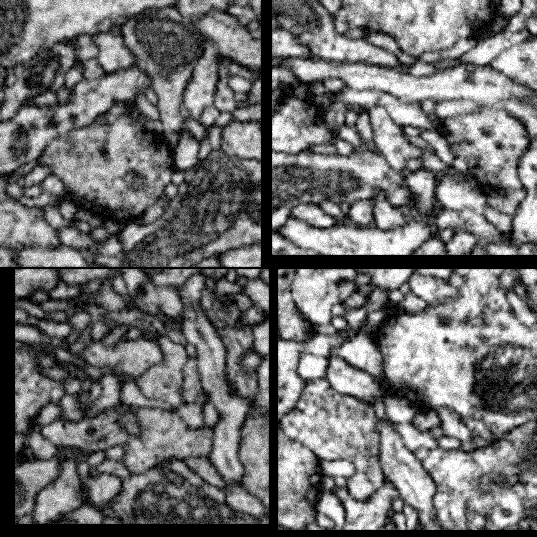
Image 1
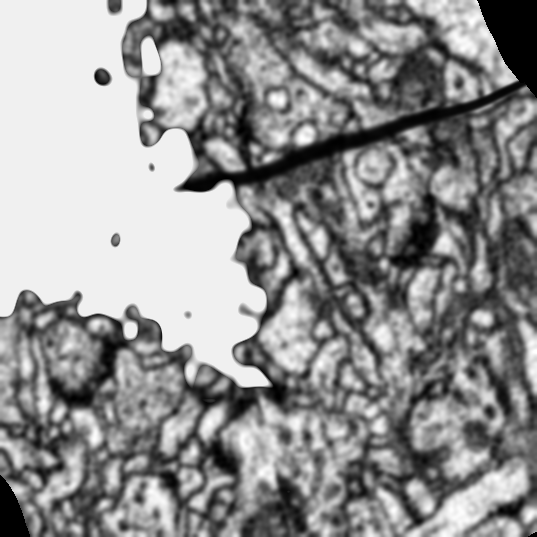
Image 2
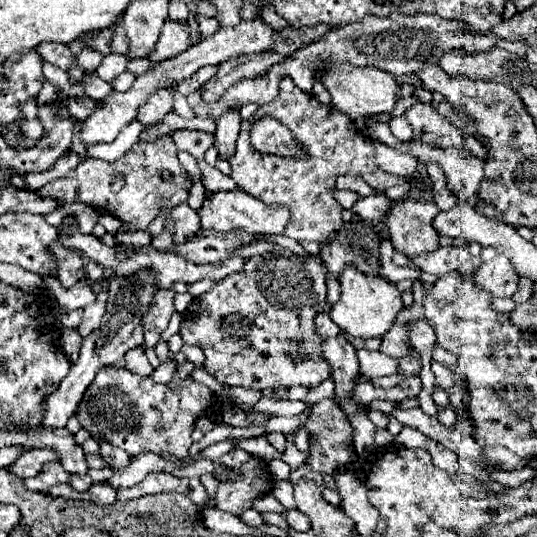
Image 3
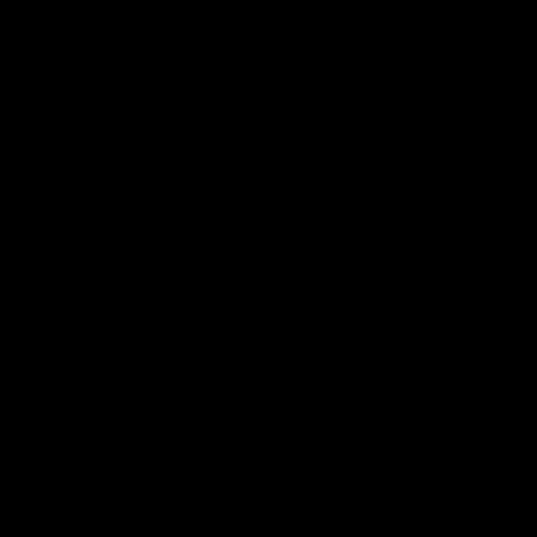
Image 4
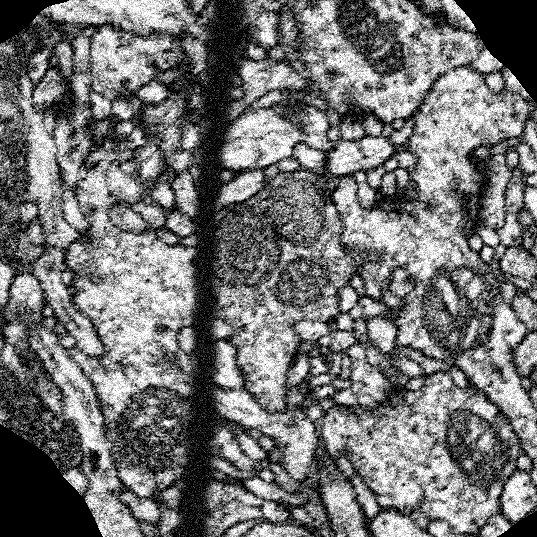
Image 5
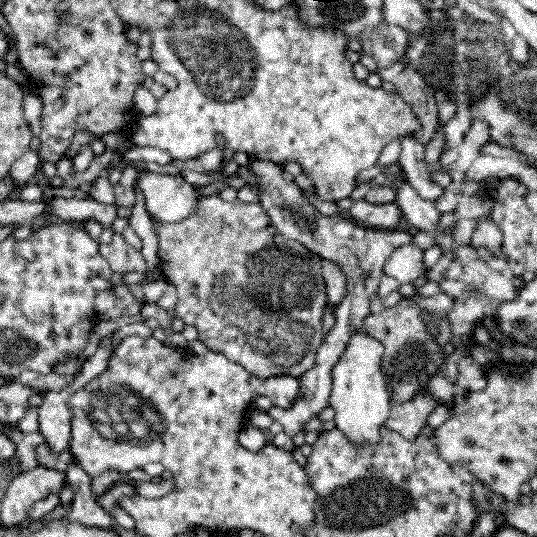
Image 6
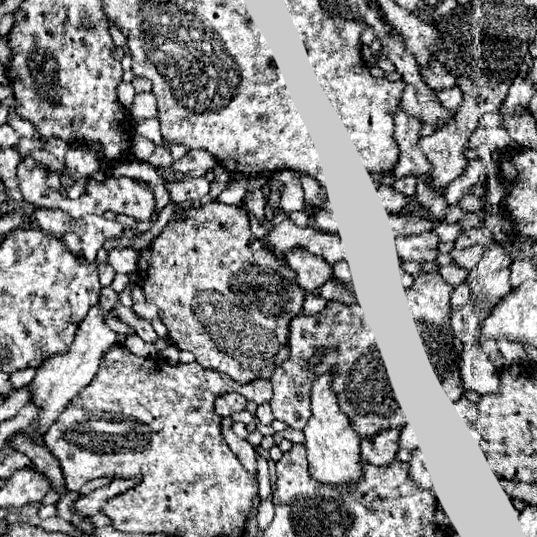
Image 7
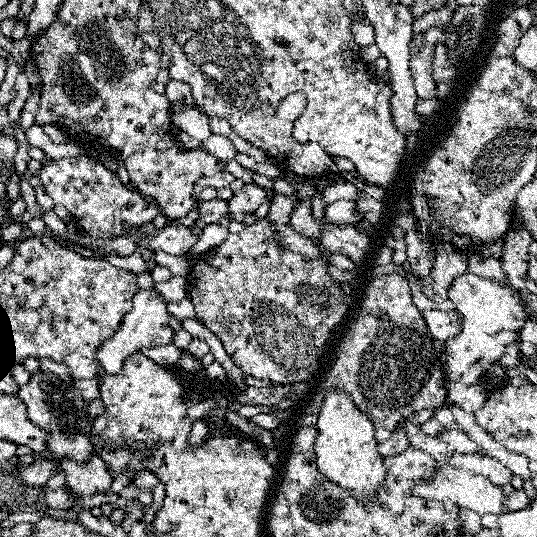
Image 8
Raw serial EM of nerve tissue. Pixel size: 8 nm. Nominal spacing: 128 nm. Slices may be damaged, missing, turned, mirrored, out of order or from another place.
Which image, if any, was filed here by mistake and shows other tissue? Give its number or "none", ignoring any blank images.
none

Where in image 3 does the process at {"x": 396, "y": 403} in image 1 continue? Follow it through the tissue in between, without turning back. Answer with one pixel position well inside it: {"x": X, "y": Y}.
{"x": 382, "y": 420}

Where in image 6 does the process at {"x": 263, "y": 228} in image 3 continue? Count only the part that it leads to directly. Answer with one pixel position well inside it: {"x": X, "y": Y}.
{"x": 168, "y": 198}

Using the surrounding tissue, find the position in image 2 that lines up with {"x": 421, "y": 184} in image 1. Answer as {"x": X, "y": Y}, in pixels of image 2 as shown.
{"x": 397, "y": 343}

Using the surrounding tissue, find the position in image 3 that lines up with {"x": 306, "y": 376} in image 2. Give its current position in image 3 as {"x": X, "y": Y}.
{"x": 402, "y": 293}

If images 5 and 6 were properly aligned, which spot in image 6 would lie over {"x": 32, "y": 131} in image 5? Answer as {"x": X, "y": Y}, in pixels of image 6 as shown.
{"x": 522, "y": 138}

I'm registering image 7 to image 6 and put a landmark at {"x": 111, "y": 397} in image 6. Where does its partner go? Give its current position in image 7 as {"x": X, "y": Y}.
{"x": 91, "y": 407}

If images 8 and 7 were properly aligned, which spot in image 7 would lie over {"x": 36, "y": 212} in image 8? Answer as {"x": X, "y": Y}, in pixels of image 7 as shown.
{"x": 1, "y": 205}

